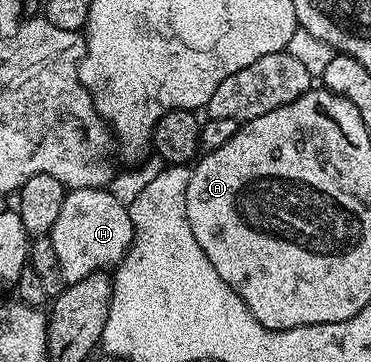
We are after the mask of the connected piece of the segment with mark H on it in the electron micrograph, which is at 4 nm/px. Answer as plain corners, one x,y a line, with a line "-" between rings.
74,188
64,193
62,210
51,230
54,254
62,266
65,285
82,282
95,272
115,269
132,244
132,219
128,204
108,188

